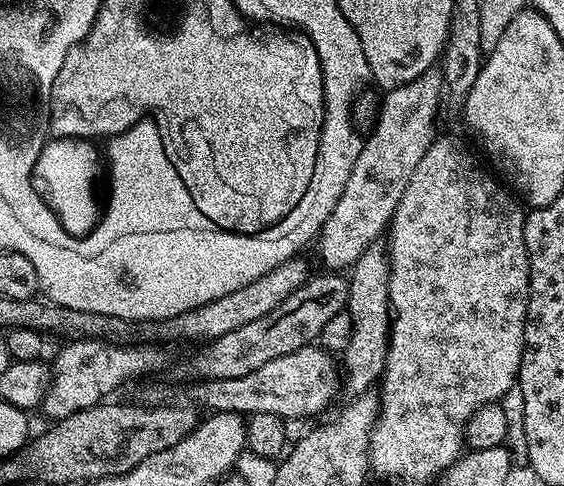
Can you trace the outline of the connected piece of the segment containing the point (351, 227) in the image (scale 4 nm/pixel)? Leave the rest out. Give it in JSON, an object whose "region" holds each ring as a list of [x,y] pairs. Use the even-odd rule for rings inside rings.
{"region":[[[430,69],[407,85],[391,87],[384,92],[385,100],[377,111],[377,124],[369,139],[367,135],[362,142],[355,169],[351,169],[351,177],[347,177],[343,197],[335,201],[335,209],[331,209],[315,240],[315,248],[325,266],[322,268],[333,273],[352,268],[361,254],[374,246],[376,238],[386,234],[403,197],[403,189],[407,189],[407,181],[411,181],[411,173],[415,173],[415,165],[419,165],[423,153],[431,149],[439,134],[437,114],[441,111],[444,89],[445,79],[440,70]]]}

